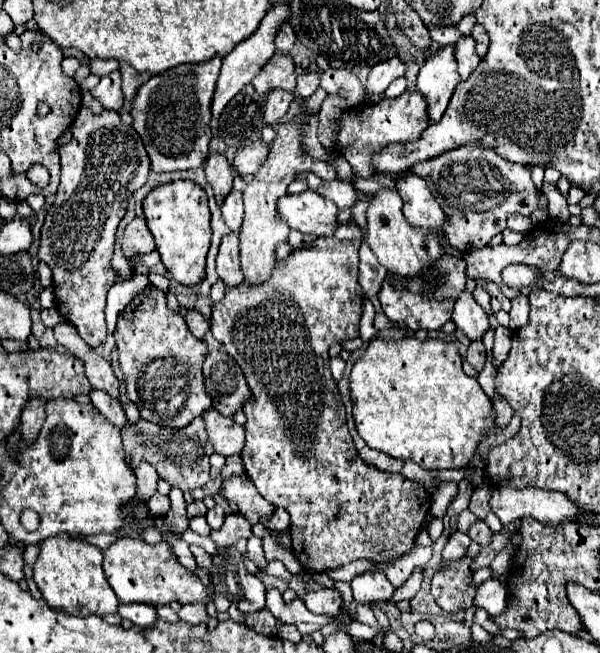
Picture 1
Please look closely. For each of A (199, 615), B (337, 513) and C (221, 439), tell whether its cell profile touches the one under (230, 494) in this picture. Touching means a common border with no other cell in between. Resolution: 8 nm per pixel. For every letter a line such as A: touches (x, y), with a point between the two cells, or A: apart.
A: apart
B: touches (259, 491)
C: apart

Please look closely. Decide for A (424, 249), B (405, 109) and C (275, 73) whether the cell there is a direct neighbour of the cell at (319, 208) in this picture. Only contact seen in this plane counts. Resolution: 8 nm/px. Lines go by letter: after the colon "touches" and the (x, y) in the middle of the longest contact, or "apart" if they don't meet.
A: apart
B: apart
C: apart

